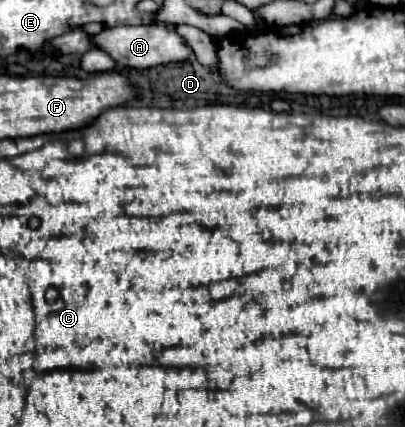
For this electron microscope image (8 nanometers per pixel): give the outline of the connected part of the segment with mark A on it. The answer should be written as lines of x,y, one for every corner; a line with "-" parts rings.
141,24
141,26
117,26
117,28
103,28
99,34
89,36
93,48
107,52
119,66
127,68
151,68
165,62
181,62
189,56
189,48
185,40
175,32
167,30
161,24

